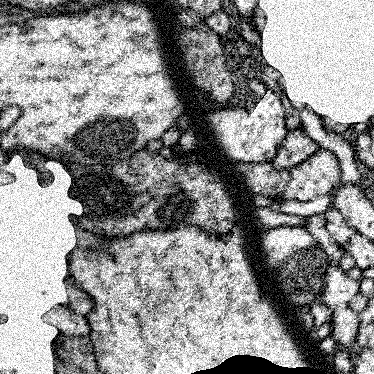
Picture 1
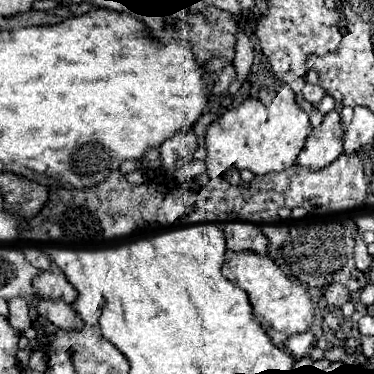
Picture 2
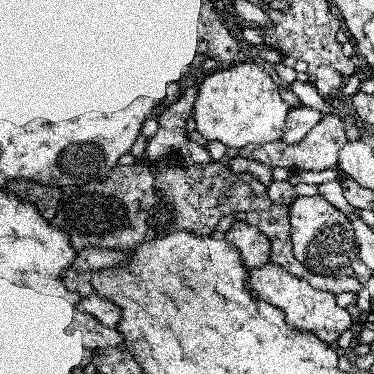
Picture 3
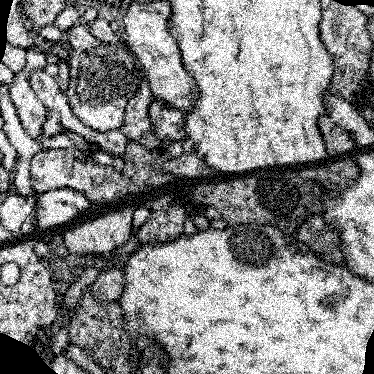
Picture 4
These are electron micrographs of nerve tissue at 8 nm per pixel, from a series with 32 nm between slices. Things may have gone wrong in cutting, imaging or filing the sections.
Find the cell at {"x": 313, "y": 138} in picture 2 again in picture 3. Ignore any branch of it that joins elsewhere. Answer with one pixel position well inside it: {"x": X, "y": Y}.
{"x": 302, "y": 119}

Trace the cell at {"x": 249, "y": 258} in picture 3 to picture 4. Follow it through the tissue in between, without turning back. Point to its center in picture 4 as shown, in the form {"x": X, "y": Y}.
{"x": 167, "y": 121}

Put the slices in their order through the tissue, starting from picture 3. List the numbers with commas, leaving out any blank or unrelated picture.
3, 1, 4, 2

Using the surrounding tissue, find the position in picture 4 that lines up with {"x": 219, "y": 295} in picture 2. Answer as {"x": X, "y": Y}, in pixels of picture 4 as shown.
{"x": 211, "y": 74}

